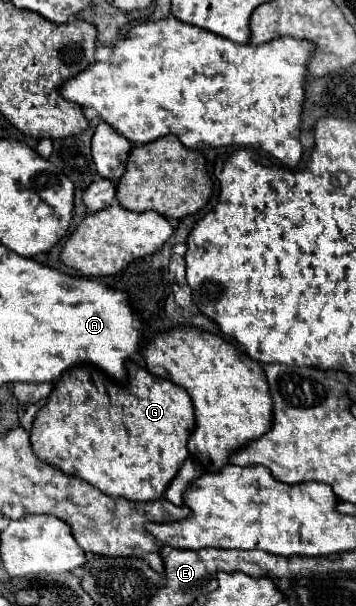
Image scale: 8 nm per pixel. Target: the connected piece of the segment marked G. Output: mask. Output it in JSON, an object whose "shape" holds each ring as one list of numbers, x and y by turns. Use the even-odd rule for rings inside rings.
{"shape":[[136,361,126,363,126,373,128,379,118,383,90,363,64,371,52,389,48,403,34,419,30,443,42,461,62,469,66,475,92,483,106,495,124,497,128,501,156,501,188,457,186,443,194,431,194,407,182,387,152,375]]}

